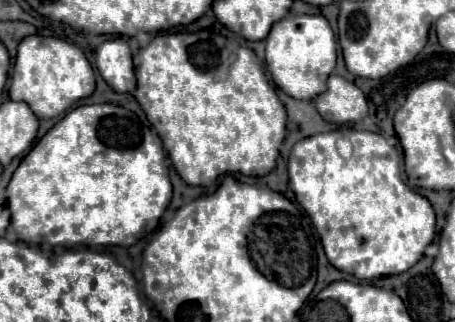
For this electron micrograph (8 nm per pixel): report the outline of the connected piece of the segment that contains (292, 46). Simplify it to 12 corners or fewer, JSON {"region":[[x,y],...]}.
{"region":[[286,16],[266,38],[274,84],[326,90],[336,40],[324,16]]}

